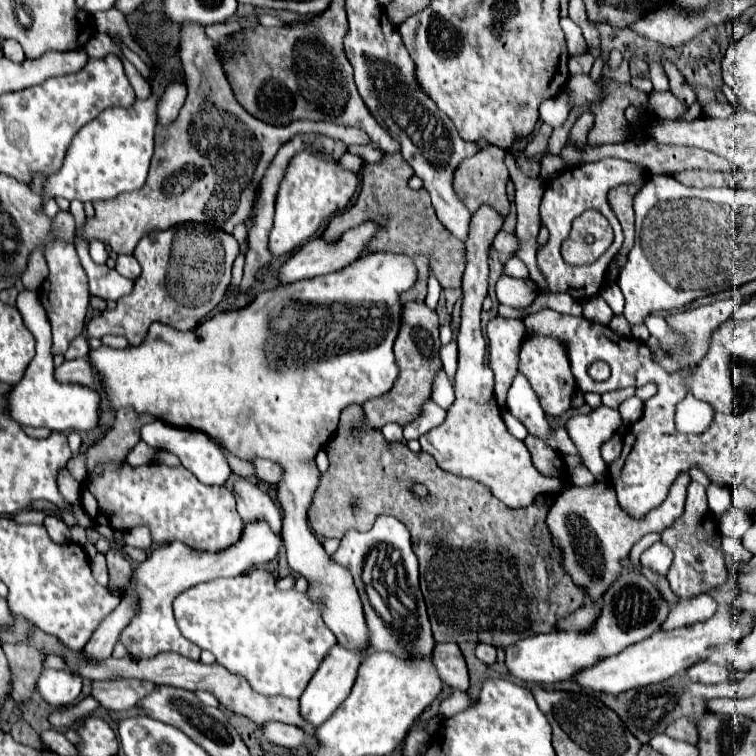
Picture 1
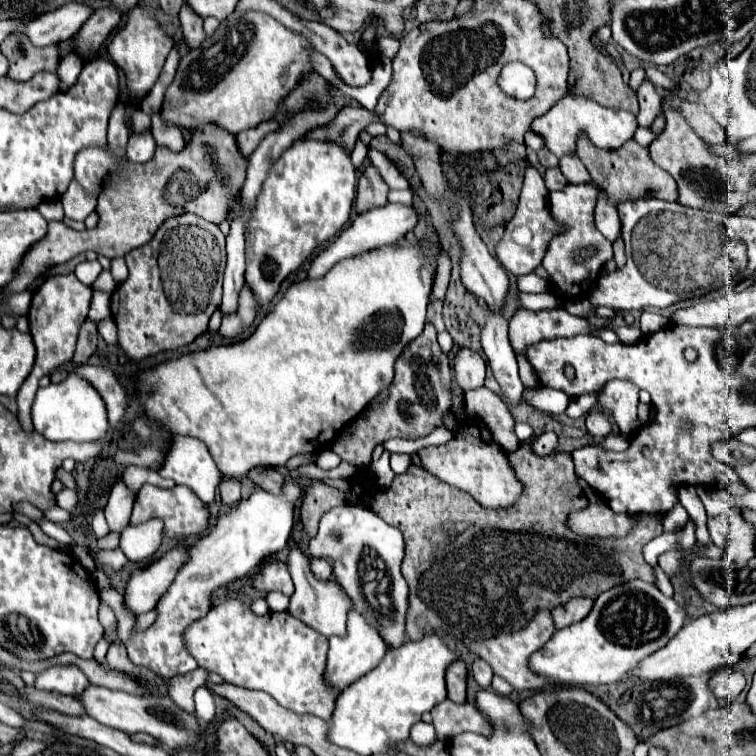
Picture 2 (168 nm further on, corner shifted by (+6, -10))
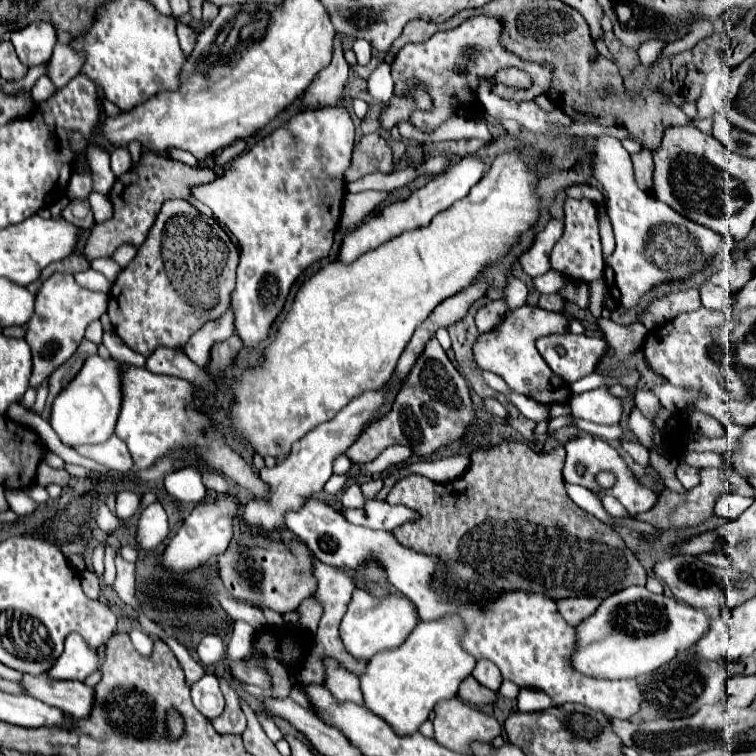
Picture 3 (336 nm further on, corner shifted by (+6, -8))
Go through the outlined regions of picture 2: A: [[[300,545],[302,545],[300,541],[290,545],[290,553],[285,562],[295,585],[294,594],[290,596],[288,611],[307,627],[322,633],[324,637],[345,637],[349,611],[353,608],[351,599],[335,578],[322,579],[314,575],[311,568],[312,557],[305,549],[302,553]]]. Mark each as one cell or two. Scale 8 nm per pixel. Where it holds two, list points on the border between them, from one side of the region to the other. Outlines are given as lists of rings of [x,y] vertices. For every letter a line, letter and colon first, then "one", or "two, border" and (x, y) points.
A: one

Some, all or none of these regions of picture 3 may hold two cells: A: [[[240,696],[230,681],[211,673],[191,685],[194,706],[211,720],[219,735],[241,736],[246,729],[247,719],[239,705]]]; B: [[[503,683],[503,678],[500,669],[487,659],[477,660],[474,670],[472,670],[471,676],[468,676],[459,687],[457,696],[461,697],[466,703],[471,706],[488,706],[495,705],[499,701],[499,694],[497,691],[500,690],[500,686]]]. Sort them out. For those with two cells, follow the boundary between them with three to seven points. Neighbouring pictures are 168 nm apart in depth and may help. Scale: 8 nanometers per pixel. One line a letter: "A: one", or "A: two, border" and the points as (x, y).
A: two, border (217, 677), (219, 689), (224, 698), (224, 708), (221, 713), (210, 719)
B: two, border (470, 676), (479, 684), (496, 692)

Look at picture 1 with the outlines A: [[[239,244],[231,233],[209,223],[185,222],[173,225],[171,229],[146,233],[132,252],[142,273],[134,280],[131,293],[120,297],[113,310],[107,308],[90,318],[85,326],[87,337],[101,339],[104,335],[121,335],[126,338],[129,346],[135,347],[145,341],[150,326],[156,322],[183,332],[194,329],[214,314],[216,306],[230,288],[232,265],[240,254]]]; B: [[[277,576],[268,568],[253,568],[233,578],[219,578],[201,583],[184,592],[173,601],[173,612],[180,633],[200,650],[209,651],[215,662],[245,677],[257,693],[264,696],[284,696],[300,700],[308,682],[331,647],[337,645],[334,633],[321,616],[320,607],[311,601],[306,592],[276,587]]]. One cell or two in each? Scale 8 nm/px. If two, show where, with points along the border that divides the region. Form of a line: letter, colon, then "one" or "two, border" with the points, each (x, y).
A: one
B: one

